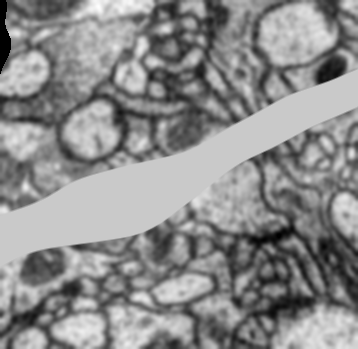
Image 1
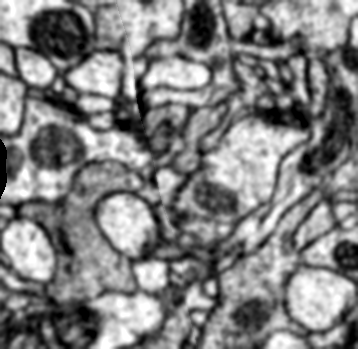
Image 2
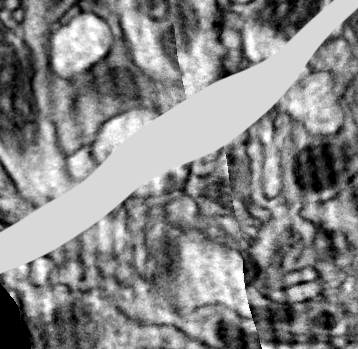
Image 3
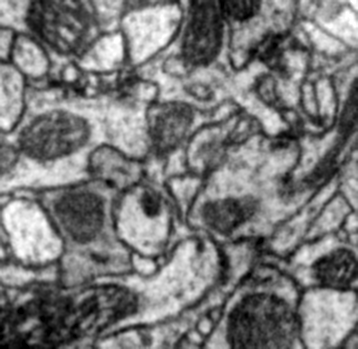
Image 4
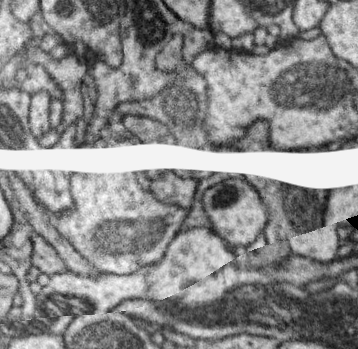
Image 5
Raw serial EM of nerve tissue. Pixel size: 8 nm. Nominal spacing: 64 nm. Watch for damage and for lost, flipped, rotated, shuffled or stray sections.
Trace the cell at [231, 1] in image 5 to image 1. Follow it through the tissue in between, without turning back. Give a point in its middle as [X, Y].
[86, 329]

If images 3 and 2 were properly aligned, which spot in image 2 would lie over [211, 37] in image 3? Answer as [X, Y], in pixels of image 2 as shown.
[85, 120]

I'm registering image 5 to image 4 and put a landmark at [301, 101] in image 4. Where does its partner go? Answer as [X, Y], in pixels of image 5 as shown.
[63, 115]

